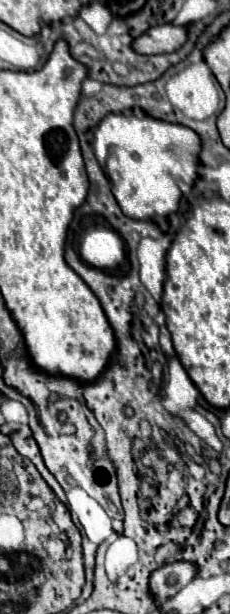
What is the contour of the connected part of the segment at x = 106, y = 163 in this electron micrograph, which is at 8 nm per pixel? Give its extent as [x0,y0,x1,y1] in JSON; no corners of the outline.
[93,116,201,220]

